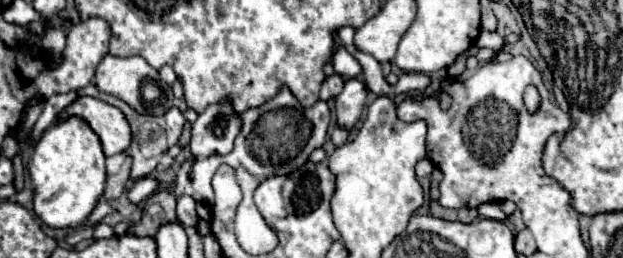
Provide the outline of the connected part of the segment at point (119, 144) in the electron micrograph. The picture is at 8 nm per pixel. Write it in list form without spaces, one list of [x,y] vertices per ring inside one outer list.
[[[78,97],[56,115],[56,121],[66,121],[68,117],[78,117],[90,125],[90,129],[98,135],[106,157],[122,153],[130,145],[130,127],[122,111],[100,99]]]

